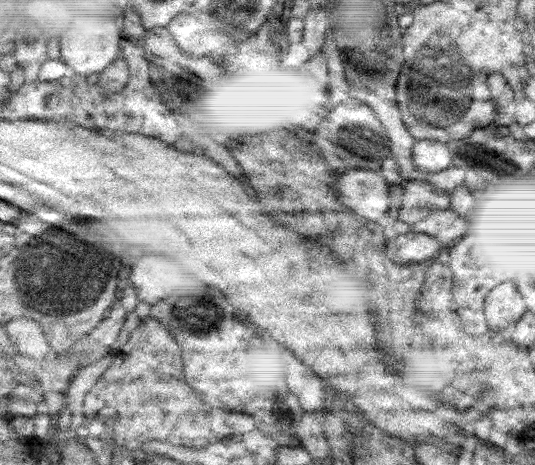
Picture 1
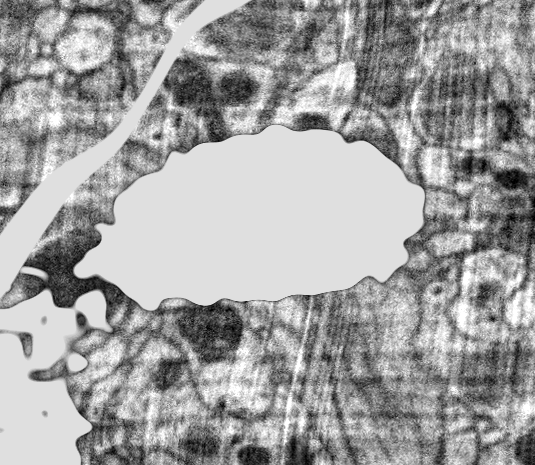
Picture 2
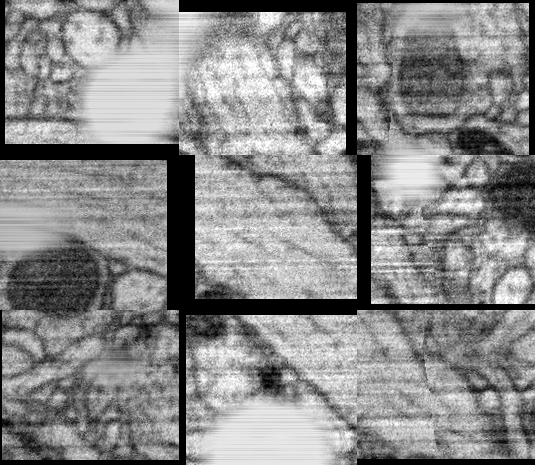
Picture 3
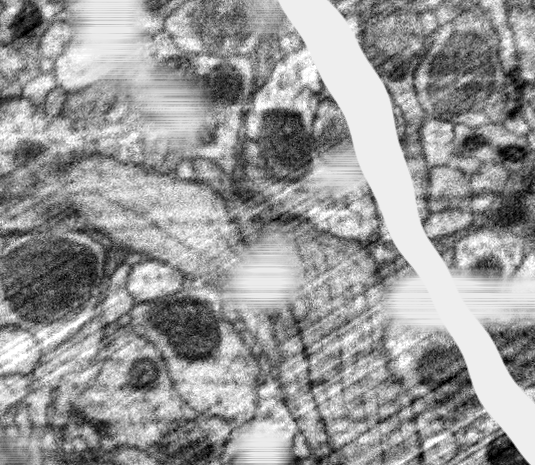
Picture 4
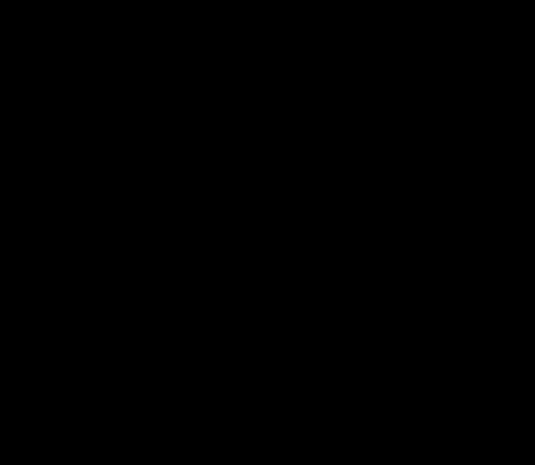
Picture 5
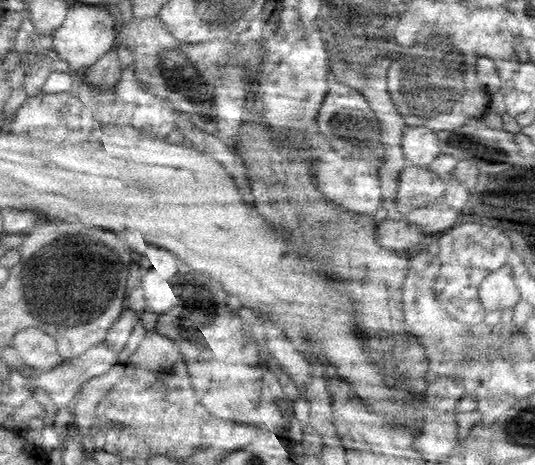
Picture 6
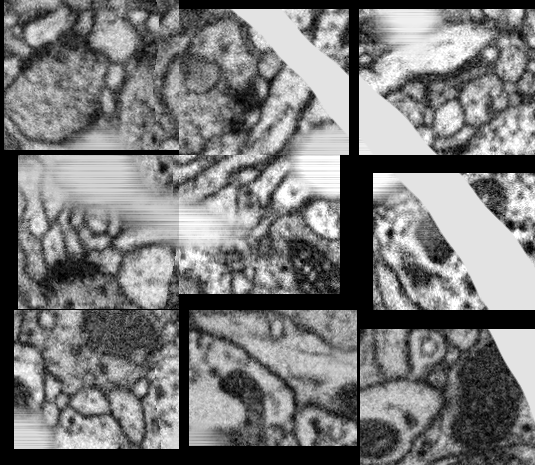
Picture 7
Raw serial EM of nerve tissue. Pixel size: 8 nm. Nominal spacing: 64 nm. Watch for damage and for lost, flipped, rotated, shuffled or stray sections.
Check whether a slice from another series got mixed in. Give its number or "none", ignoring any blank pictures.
7

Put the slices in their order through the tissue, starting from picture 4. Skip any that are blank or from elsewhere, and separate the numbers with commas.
4, 2, 6, 1, 3

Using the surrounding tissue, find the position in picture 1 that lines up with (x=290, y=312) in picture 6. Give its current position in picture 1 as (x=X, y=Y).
(x=298, y=323)

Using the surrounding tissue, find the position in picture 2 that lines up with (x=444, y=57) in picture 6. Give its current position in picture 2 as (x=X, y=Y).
(x=463, y=78)

